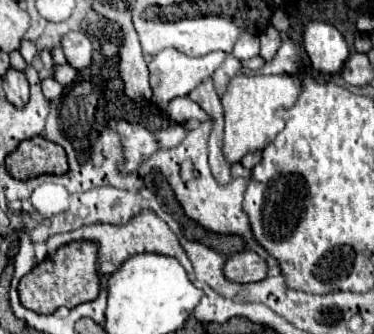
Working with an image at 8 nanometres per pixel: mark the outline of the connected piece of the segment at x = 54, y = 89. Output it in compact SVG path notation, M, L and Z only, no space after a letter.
M43 79L41 81L41 91L43 91L43 95L49 99L49 101L57 101L59 97L61 97L61 91L63 91L63 87L55 81L55 79Z

